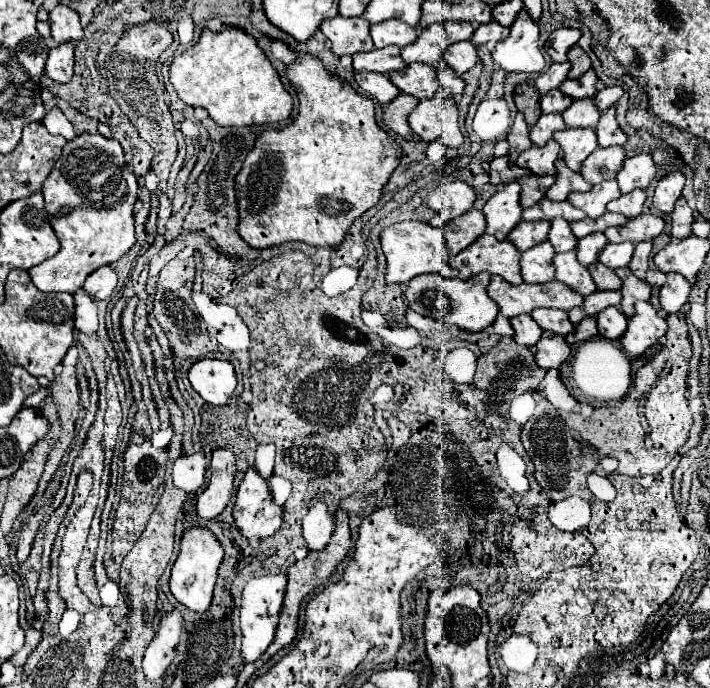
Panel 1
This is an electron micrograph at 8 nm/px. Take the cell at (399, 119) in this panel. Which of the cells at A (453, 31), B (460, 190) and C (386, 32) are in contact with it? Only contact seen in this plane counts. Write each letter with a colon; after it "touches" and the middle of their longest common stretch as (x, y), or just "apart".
A: apart
B: apart
C: apart

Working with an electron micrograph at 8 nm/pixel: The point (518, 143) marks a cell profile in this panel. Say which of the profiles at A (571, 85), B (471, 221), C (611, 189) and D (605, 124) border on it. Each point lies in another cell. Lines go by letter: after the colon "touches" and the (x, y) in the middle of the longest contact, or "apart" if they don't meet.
A: apart
B: apart
C: apart
D: apart

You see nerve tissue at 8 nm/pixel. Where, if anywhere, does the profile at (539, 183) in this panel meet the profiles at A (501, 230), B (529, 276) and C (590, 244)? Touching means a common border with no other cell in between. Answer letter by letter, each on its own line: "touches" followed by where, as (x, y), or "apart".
A: touches (519, 194)
B: apart
C: apart

